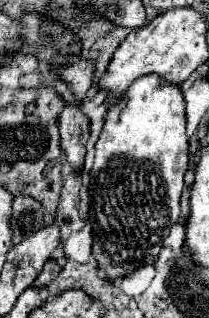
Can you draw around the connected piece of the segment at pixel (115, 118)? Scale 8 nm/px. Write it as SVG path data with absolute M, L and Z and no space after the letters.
M146 75L130 85L122 99L124 107L112 107L106 115L104 129L96 143L94 167L90 171L90 227L92 227L92 257L108 281L122 279L142 265L154 265L156 255L164 247L170 227L180 217L180 193L184 173L188 169L188 137L184 97L178 85L168 85L156 75Z

